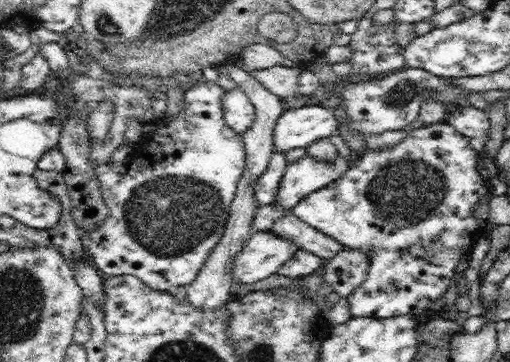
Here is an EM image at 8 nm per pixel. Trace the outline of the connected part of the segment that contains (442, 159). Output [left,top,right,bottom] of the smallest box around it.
[292,123,492,320]

